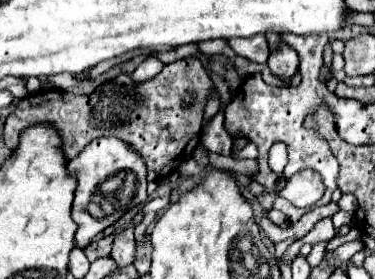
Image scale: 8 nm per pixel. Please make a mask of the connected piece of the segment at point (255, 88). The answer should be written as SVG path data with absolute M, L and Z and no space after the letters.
M283 34L283 40L289 42L295 52L299 54L299 74L301 74L301 84L295 88L275 88L267 86L261 78L261 74L251 74L245 78L241 88L237 90L237 96L231 100L231 104L225 110L225 128L231 136L243 134L251 142L257 144L259 148L259 174L255 176L257 182L265 184L265 188L271 188L277 180L277 174L269 168L267 156L269 148L275 142L285 142L287 152L289 152L289 164L283 170L283 176L289 178L295 172L303 168L311 168L323 176L325 182L325 196L315 204L315 207L325 206L331 202L331 194L337 190L337 174L339 174L339 162L329 150L329 144L323 142L323 138L313 132L303 128L303 118L307 112L311 112L319 102L327 102L329 108L339 106L339 98L327 90L327 86L319 80L321 64L323 64L323 48L329 42L329 36L319 34L319 36L297 36L297 34Z

